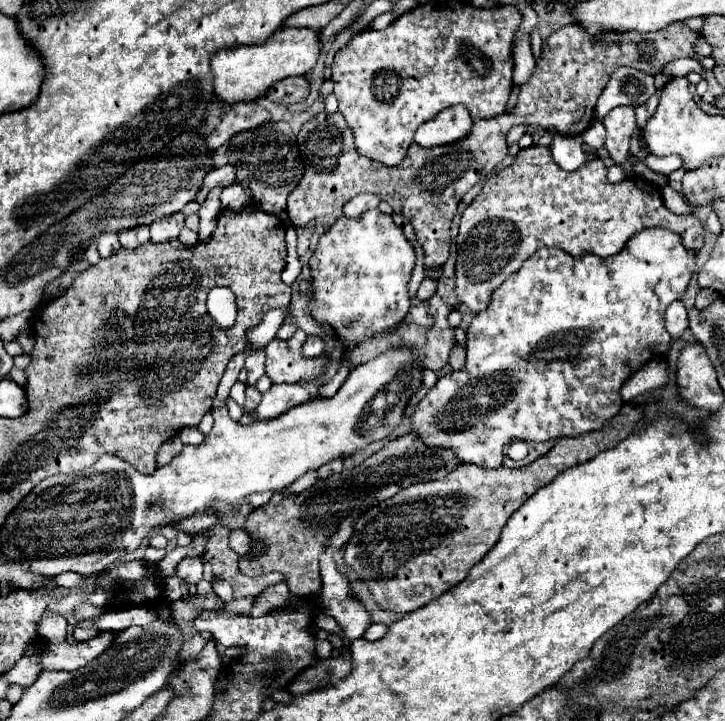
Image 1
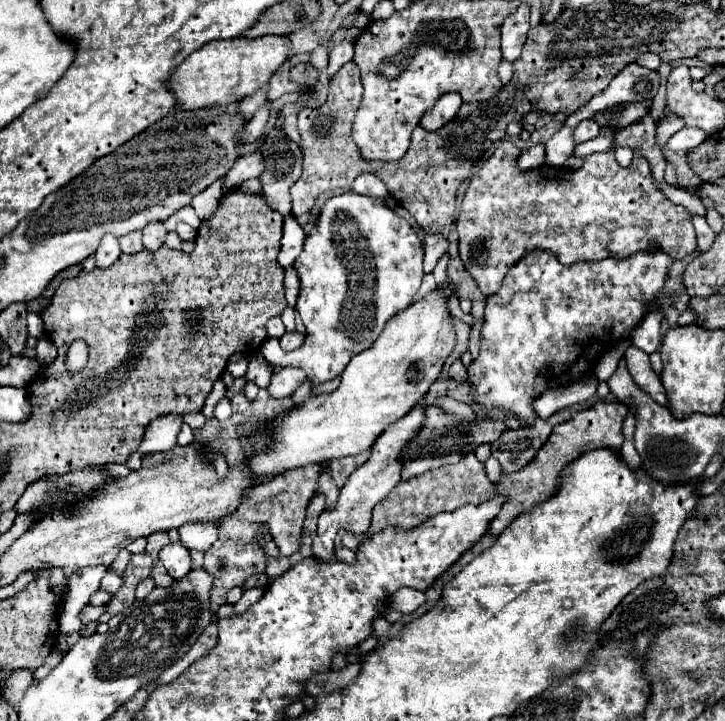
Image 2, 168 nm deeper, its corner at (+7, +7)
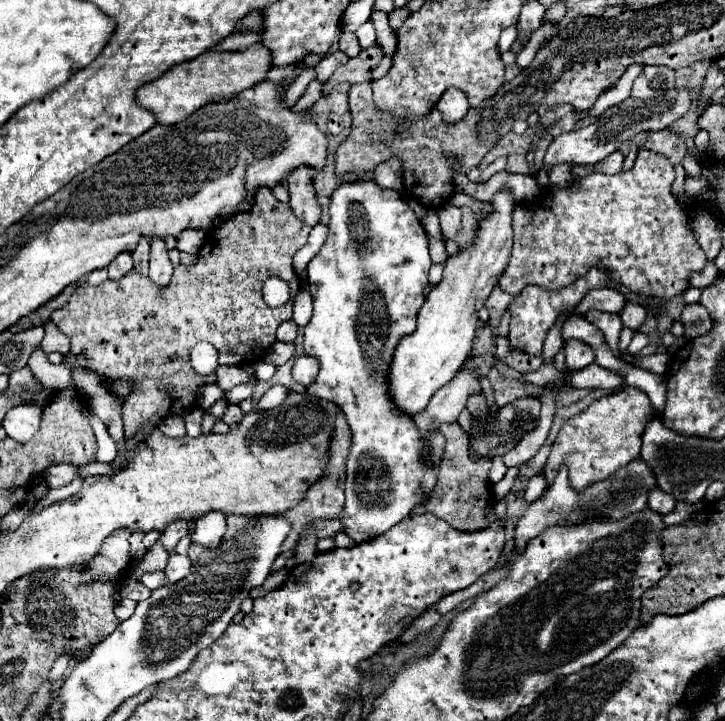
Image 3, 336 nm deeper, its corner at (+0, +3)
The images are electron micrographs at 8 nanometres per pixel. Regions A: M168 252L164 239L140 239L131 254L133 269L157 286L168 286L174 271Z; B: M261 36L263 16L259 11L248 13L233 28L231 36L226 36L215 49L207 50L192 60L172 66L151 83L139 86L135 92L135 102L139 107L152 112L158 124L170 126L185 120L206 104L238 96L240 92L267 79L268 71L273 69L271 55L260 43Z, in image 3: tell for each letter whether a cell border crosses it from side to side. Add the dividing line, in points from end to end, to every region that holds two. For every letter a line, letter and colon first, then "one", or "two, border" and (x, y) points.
A: two, border (150, 241), (149, 259), (149, 276)
B: two, border (259, 43), (256, 42), (242, 50), (214, 49)

